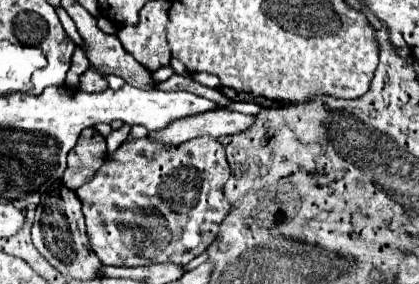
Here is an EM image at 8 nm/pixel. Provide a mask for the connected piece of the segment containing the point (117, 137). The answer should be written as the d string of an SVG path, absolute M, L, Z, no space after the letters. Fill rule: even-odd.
M124 124L124 126L118 128L118 130L114 130L114 132L106 138L106 142L108 142L108 152L114 152L118 146L122 146L122 143L128 137L128 132L130 132L130 126L128 126L128 124Z

